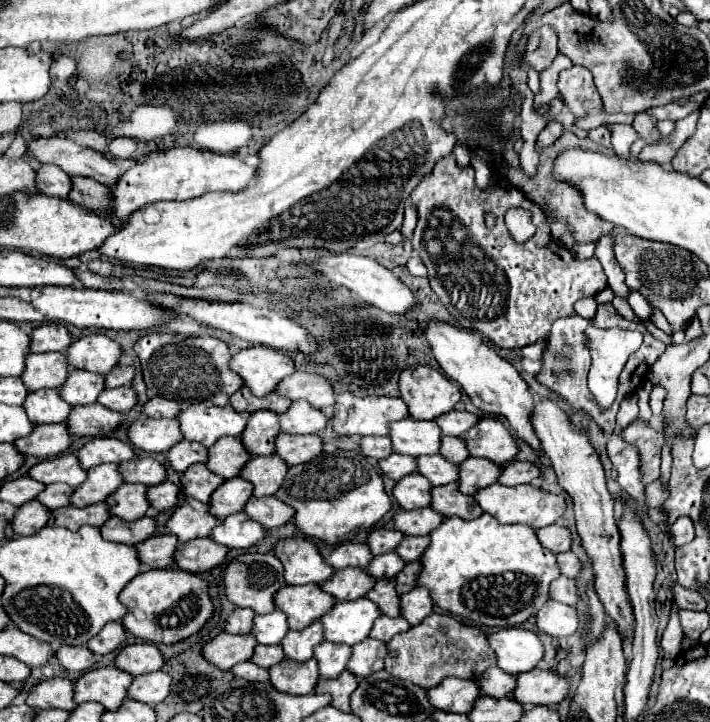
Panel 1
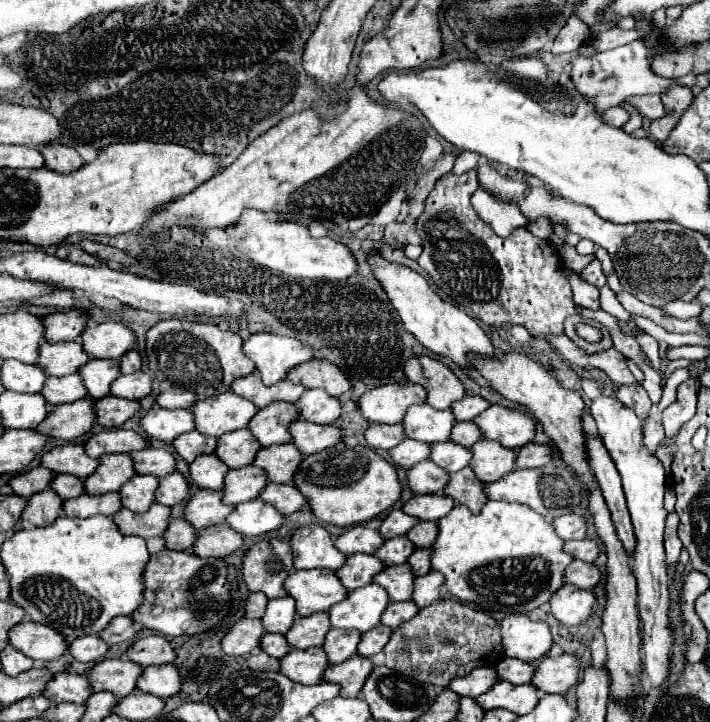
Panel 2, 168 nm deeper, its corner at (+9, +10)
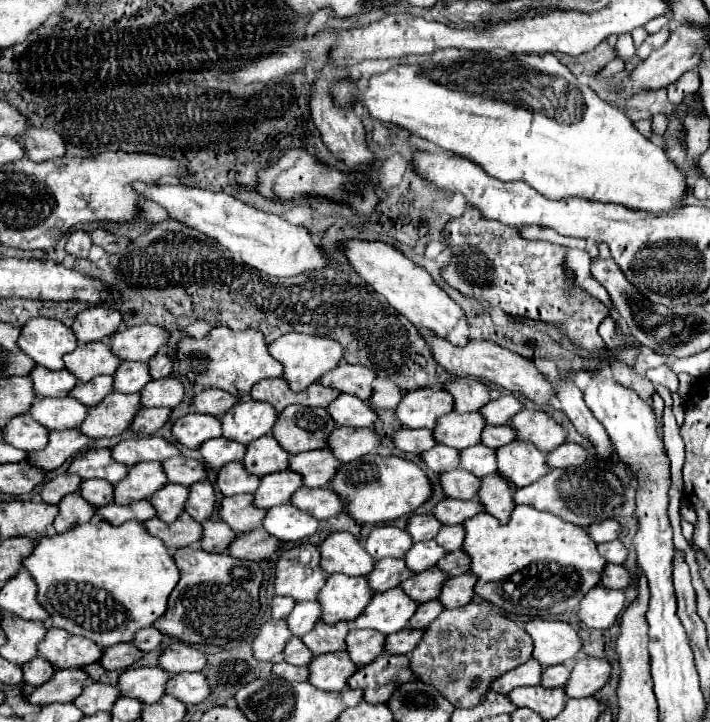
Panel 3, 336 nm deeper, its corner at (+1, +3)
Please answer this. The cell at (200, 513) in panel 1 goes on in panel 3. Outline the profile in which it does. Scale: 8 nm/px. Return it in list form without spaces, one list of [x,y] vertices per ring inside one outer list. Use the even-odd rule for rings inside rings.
[[[233,495],[225,497],[221,503],[221,517],[235,533],[247,533],[261,527],[267,509],[257,509],[253,505],[253,495]]]

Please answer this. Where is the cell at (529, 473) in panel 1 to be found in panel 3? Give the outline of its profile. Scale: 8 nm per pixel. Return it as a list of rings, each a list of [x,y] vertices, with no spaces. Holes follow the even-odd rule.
[[[565,443],[549,453],[551,467],[581,467],[591,457],[591,451],[579,443]]]

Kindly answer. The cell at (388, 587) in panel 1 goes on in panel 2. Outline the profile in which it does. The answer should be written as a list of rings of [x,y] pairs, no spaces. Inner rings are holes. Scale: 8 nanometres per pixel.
[[[407,564],[383,568],[379,574],[373,576],[373,582],[387,590],[391,602],[409,600],[413,592],[413,580],[415,576],[411,574],[411,568]]]

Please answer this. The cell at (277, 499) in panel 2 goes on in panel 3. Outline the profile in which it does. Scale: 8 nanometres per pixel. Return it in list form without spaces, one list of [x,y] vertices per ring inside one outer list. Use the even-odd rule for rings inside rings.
[[[301,487],[291,503],[307,513],[311,513],[317,519],[329,519],[335,517],[339,513],[345,511],[347,501],[343,497],[339,497],[331,487],[321,487],[321,489],[309,489],[309,487]]]

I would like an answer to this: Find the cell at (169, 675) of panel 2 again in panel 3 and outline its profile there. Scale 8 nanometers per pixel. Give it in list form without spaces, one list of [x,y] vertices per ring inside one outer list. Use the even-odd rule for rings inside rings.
[[[179,673],[167,683],[167,693],[187,705],[197,705],[209,697],[211,687],[203,673]]]

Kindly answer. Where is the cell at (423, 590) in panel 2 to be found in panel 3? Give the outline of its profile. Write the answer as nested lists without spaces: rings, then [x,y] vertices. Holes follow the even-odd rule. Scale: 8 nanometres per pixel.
[[[463,573],[463,575],[451,577],[445,583],[445,587],[443,587],[441,595],[439,595],[445,609],[455,609],[455,607],[471,603],[475,583],[477,583],[477,577],[473,577],[473,573]]]

